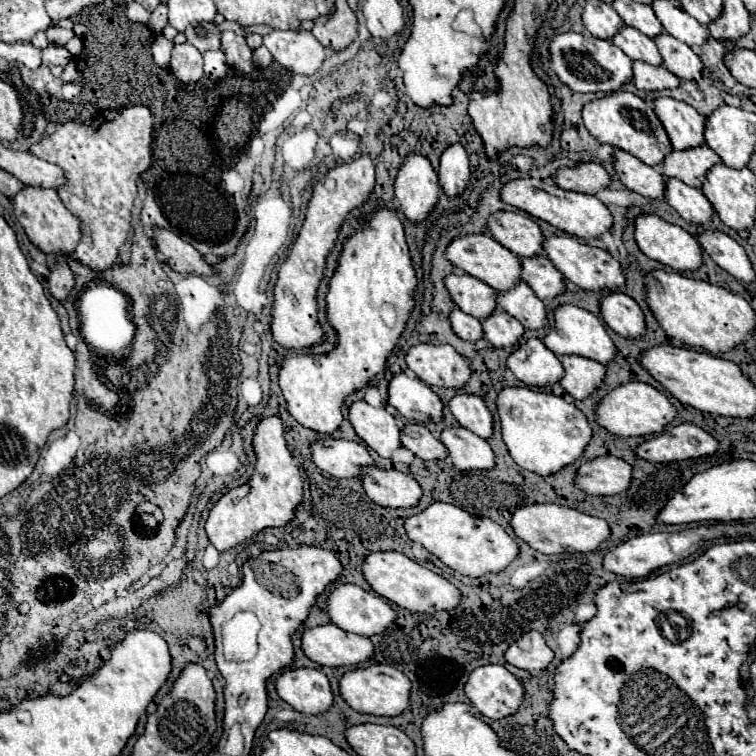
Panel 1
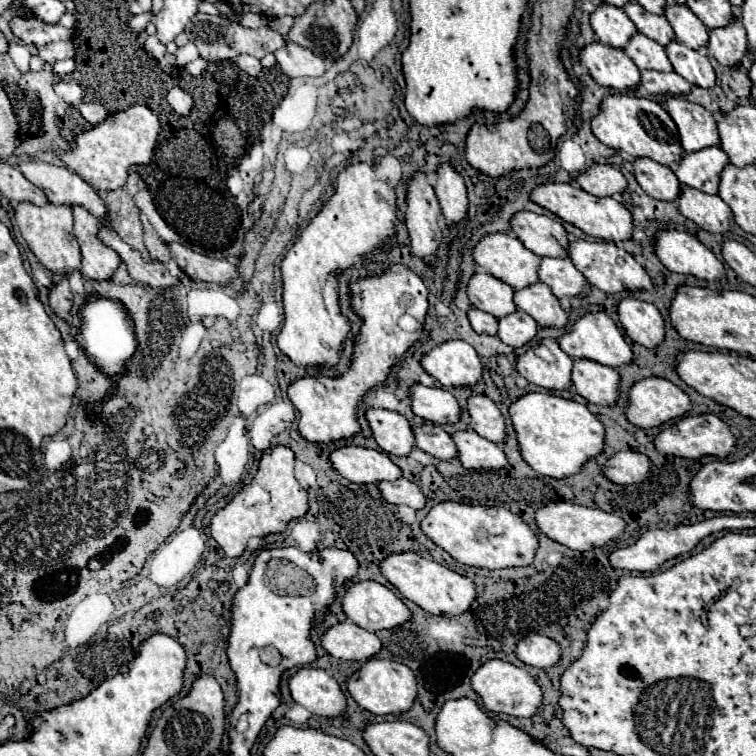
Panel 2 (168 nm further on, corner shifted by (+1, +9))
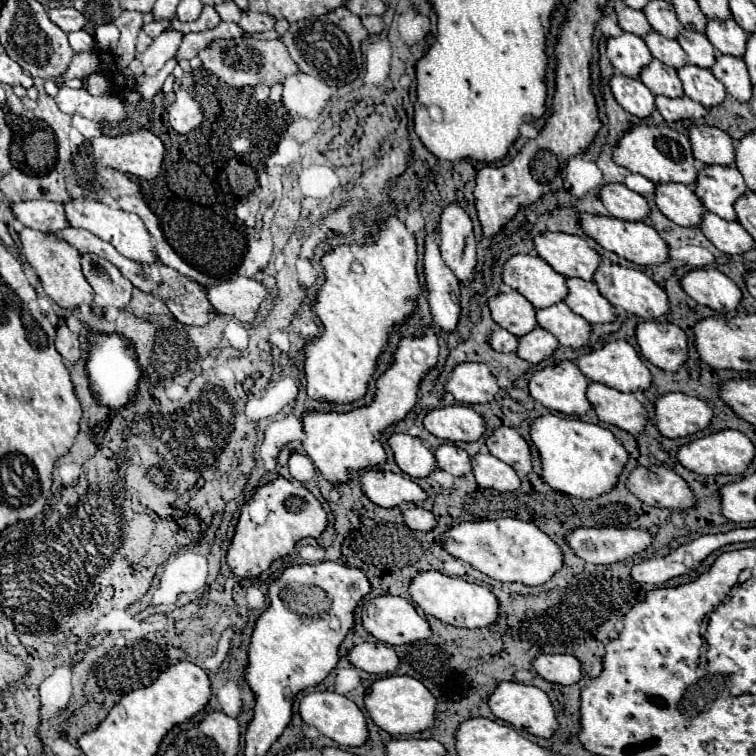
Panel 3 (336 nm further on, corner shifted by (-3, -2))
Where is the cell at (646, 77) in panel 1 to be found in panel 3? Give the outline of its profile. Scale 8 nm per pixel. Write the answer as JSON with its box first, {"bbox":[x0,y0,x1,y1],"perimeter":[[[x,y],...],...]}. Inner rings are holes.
{"bbox":[656,95,708,121],"perimeter":[[[664,95],[656,97],[656,109],[660,111],[660,115],[664,117],[664,121],[678,121],[678,119],[700,119],[708,113],[706,107],[702,107],[700,103],[684,97],[676,97],[676,99],[668,99]]]}

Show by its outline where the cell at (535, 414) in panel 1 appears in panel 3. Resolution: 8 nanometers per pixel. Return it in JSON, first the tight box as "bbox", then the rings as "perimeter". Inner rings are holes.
{"bbox":[530,413,628,499],"perimeter":[[[546,413],[534,419],[530,425],[530,437],[540,453],[542,479],[552,489],[570,497],[594,499],[610,491],[616,485],[618,475],[622,473],[628,459],[626,449],[614,439],[608,429],[556,413]]]}

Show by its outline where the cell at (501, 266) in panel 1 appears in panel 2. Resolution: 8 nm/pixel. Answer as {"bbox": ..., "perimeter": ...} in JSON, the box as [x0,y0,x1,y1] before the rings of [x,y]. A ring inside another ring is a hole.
{"bbox":[472,234,540,290],"perimeter":[[[510,234],[484,236],[474,248],[472,258],[480,268],[504,280],[514,290],[524,290],[538,282],[540,256]]]}

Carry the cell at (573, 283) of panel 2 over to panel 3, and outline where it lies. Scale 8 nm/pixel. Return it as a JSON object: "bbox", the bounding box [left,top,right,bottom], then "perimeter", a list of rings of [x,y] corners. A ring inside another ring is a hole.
{"bbox":[564,279,614,323],"perimeter":[[[566,279],[568,295],[564,303],[588,323],[608,323],[614,321],[614,313],[610,303],[600,295],[598,287],[592,281],[584,279]]]}

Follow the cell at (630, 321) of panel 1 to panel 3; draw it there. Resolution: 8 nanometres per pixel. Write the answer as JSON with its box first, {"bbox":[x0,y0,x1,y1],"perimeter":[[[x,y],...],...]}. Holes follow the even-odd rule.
{"bbox":[636,321,688,371],"perimeter":[[[642,321],[636,327],[642,355],[664,371],[676,371],[688,355],[688,339],[680,327],[668,321]]]}

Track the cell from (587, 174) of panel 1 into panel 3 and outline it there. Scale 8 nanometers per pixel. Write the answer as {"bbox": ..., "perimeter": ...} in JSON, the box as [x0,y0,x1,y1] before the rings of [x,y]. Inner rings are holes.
{"bbox":[600,183,648,221],"perimeter":[[[606,183],[600,189],[600,201],[608,209],[612,217],[624,221],[640,221],[648,213],[646,199],[634,191],[630,191],[622,183]]]}

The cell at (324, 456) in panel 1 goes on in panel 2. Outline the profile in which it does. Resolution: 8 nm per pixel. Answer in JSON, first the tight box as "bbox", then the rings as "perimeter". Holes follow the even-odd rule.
{"bbox":[330,446,402,484],"perimeter":[[[344,446],[334,450],[330,460],[346,480],[356,484],[378,484],[382,480],[398,480],[402,476],[402,470],[386,452],[370,448]]]}

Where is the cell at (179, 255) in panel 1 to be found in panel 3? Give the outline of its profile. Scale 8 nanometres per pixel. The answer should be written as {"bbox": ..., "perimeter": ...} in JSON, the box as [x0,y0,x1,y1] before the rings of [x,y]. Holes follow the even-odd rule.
{"bbox":[204,277,266,323],"perimeter":[[[238,277],[204,287],[204,293],[218,313],[234,315],[238,321],[252,323],[258,305],[266,297],[262,283],[250,277]]]}

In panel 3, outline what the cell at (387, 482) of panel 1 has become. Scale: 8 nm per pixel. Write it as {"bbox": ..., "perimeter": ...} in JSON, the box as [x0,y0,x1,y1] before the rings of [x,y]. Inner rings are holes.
{"bbox":[402,505,436,531],"perimeter":[[[410,505],[408,509],[402,511],[402,515],[404,515],[404,523],[406,523],[410,529],[430,531],[430,529],[434,529],[434,525],[436,525],[434,515],[432,515],[428,509],[422,509],[422,507],[418,507],[418,505]]]}

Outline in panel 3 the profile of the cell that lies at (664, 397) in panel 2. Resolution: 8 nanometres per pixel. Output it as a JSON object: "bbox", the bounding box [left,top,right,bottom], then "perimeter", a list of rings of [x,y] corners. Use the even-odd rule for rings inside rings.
{"bbox":[654,393,712,437],"perimeter":[[[684,393],[660,395],[654,403],[654,421],[662,437],[686,437],[702,431],[712,419],[706,401]]]}

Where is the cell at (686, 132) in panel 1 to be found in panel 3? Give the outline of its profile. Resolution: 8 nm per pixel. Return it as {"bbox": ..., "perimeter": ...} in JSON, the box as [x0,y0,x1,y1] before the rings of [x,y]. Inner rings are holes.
{"bbox":[688,125,734,165],"perimeter":[[[690,125],[688,139],[696,161],[706,165],[734,163],[734,143],[722,129],[712,125]]]}

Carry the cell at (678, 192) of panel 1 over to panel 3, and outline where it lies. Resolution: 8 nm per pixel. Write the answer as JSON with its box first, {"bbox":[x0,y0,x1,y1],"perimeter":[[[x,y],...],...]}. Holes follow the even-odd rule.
{"bbox":[700,211,754,255],"perimeter":[[[704,211],[700,231],[716,249],[728,255],[740,255],[754,247],[754,239],[738,221],[726,221],[710,211]]]}

